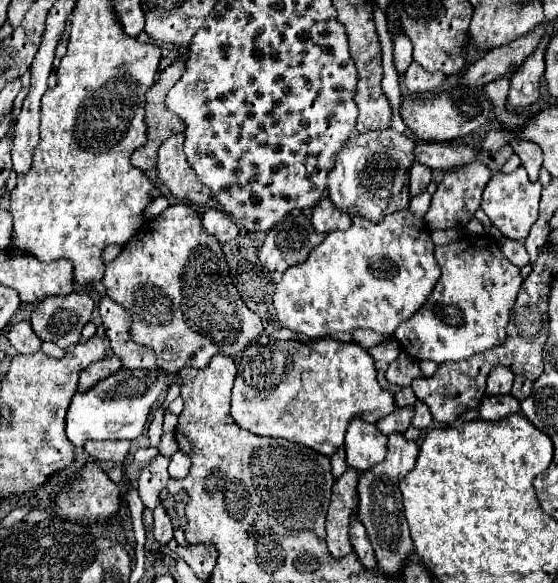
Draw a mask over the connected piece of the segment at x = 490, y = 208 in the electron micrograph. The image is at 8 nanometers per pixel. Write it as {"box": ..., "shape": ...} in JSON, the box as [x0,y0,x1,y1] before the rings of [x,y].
{"box":[481,166,541,242],"shape":[[[519,166],[511,174],[497,172],[497,174],[491,176],[489,184],[483,190],[481,210],[491,218],[493,226],[497,230],[501,230],[503,236],[523,242],[529,236],[529,230],[535,224],[535,220],[537,220],[539,200],[541,200],[541,184],[539,182],[529,182],[525,168]]]}

